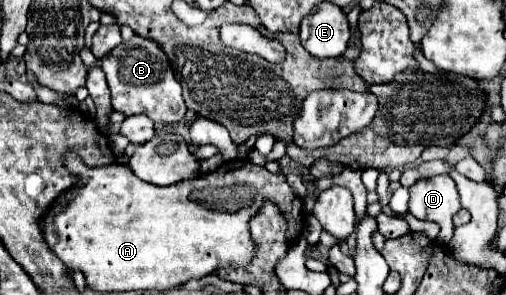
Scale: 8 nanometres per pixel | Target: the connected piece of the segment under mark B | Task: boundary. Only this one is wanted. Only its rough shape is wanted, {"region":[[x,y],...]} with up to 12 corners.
{"region":[[134,35],[102,61],[114,111],[174,125],[182,89],[162,49]]}

